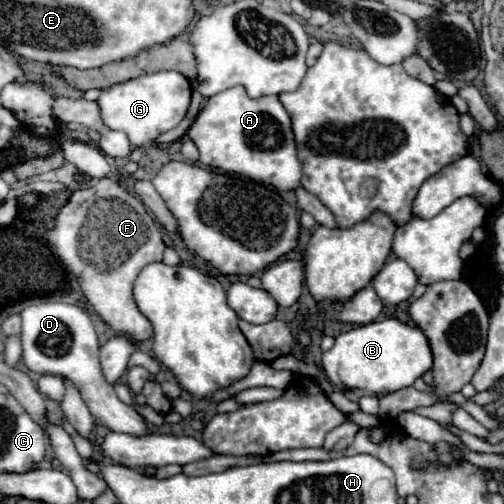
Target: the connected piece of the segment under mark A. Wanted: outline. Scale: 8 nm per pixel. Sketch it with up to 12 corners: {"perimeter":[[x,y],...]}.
{"perimeter":[[232,86],[188,136],[200,164],[276,190],[300,186],[278,96]]}

